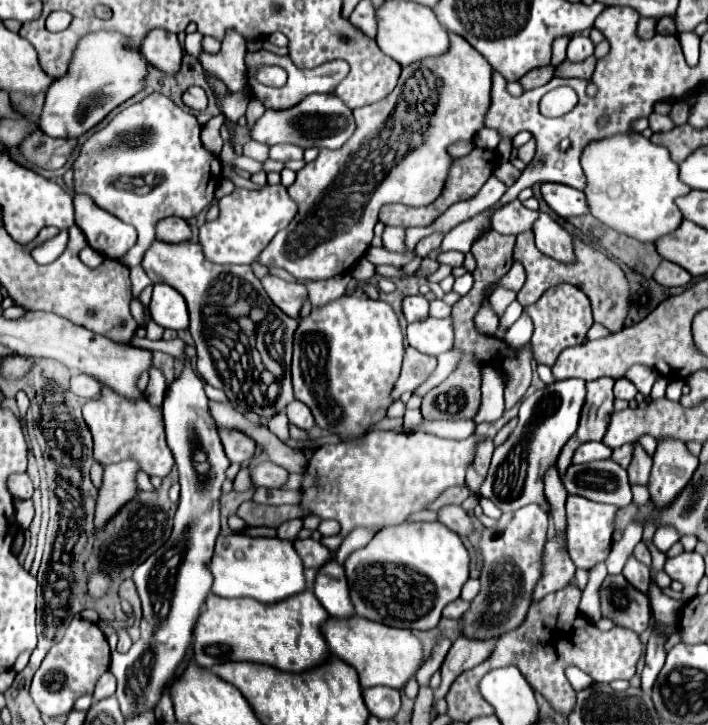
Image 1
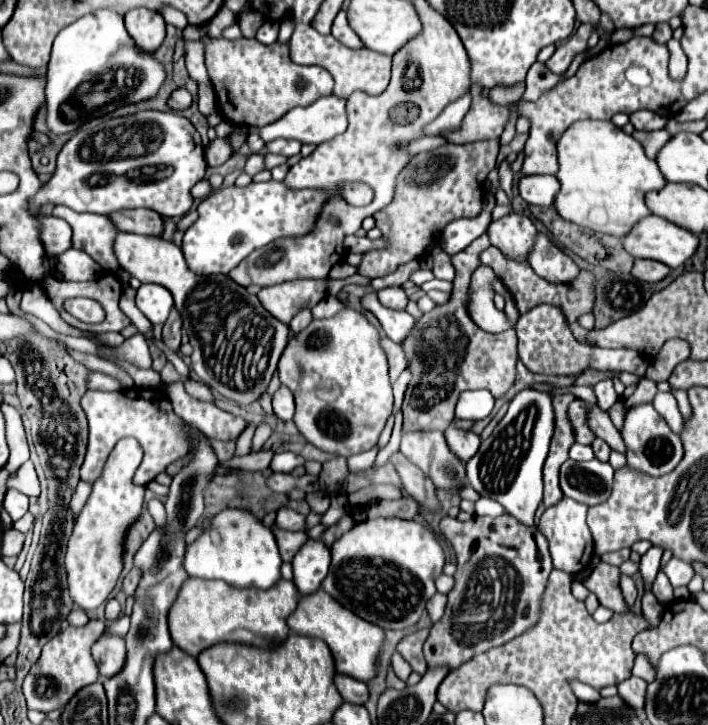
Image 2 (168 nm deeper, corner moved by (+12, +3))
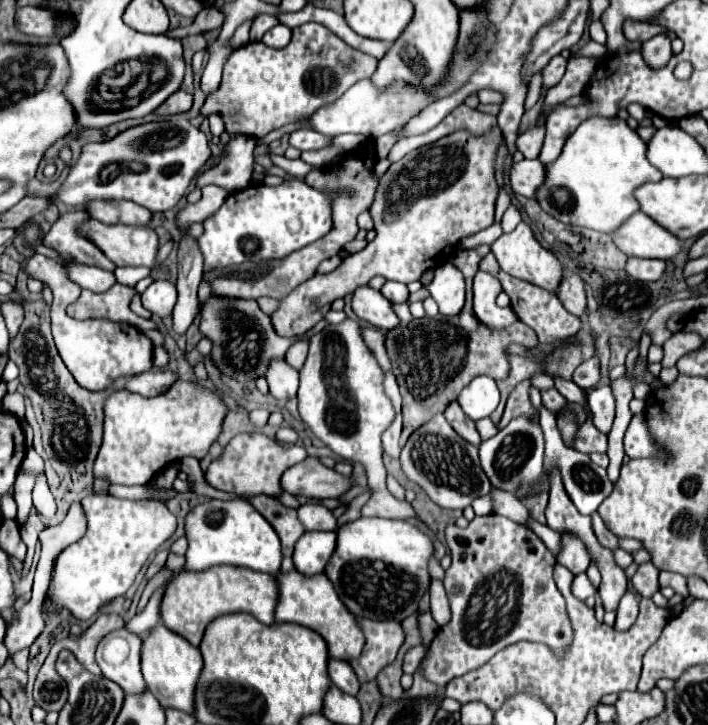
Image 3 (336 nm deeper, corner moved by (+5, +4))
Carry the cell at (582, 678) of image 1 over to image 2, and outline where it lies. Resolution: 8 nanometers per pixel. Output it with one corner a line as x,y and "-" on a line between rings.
576,679
570,681
570,689
574,691
574,695
576,695
580,701
594,703
596,699
601,698
600,693
598,693
594,687
590,687
590,685
582,683
582,681
576,681

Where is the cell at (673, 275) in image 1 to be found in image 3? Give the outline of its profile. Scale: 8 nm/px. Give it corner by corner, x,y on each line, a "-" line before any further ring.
629,258
625,272
643,282
653,282
659,280
661,274
665,272
665,262
663,260
645,260
645,258

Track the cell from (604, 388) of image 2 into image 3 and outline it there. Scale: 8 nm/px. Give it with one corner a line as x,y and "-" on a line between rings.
597,386
587,396
587,404
593,412
593,424
599,432
609,434
613,418
615,418
615,398
609,386

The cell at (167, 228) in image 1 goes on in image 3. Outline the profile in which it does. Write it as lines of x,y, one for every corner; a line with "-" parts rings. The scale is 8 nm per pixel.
95,200
95,204
87,204
87,212
91,218
105,224
149,224
151,212
135,202
125,200

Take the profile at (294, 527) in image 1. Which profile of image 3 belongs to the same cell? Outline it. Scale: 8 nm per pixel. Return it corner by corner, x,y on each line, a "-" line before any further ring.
310,502
299,508
299,520
303,522
305,530
335,530
337,518
329,508
319,502

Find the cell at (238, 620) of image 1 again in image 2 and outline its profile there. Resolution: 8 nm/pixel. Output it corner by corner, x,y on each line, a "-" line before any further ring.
190,577
184,587
178,593
178,599
174,601
170,613
168,613
168,625
170,625
170,635
176,647
180,647
184,653
198,657
204,649
218,645
218,643
242,643
242,645
252,645
252,647
278,647
288,639
290,629
288,629
288,617
296,611
300,601
300,593
294,585
294,581
284,581
280,579
276,587
260,591
260,589
232,589
224,581
200,581
196,577

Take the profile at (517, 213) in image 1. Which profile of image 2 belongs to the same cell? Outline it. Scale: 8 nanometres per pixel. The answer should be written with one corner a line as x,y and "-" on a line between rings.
510,213
490,223
488,237
504,255
524,261
534,245
536,227
524,213

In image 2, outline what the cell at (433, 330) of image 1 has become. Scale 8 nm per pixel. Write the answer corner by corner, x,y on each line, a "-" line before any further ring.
374,293
364,295
362,305
364,305
366,309
370,309
370,311
378,317
378,321
382,323
384,333
386,333
394,343
398,343
398,345
406,341
406,337
412,333
412,325
416,325
416,319
414,319
410,313
406,313
406,311
394,311
394,309
384,307

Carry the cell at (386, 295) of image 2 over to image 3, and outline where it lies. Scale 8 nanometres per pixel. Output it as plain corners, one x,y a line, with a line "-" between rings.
385,282
381,288
381,294
389,300
389,302
407,302
409,298
409,290
405,284
401,282

